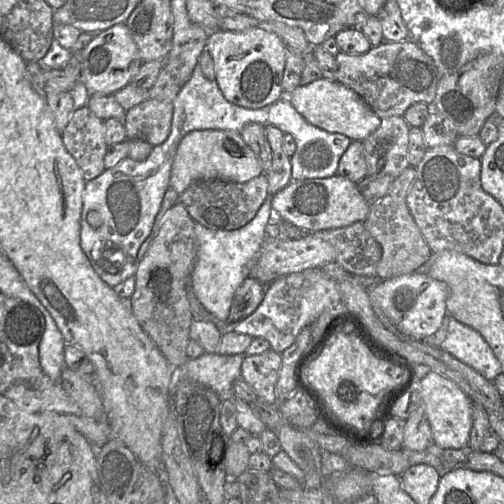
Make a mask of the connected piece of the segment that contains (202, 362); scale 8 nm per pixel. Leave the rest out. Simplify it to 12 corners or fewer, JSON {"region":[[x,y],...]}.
{"region":[[204,352],[187,377],[230,395],[245,356]]}

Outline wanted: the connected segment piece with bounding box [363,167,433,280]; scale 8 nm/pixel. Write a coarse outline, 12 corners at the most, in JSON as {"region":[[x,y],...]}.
{"region":[[406,168],[363,222],[382,248],[380,280],[433,254],[406,203]]}

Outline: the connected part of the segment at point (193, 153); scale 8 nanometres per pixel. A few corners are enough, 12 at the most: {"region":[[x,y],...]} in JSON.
{"region":[[194,130],[178,145],[170,186],[244,183],[260,162],[231,130]]}

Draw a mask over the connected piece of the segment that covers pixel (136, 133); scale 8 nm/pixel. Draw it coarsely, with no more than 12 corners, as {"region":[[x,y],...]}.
{"region":[[147,99],[126,111],[126,139],[167,139],[172,103]]}

